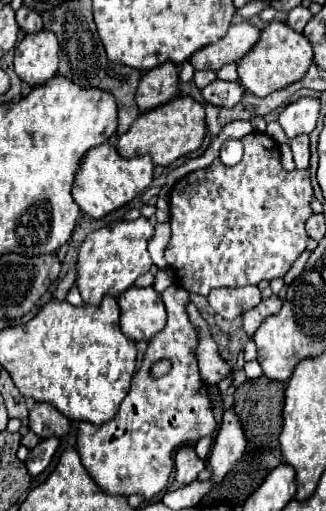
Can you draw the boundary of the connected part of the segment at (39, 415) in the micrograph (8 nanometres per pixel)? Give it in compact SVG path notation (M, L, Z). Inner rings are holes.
M37 402L29 412L29 428L39 438L63 436L69 432L69 420L57 408L53 408L53 404Z

